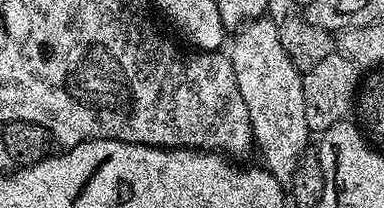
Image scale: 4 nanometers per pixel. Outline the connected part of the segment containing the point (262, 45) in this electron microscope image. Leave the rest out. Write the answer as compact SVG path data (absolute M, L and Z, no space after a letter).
M269 17L252 19L234 34L237 35L234 39L232 36L231 58L239 93L243 97L243 105L247 105L247 113L251 117L255 151L261 154L260 162L265 170L271 173L271 177L275 177L275 181L279 181L282 185L289 185L293 182L299 161L310 150L311 132L307 125L307 109L303 109L302 72L293 64L291 57L287 57L287 49L283 49L279 41L277 28L278 24L272 23Z

